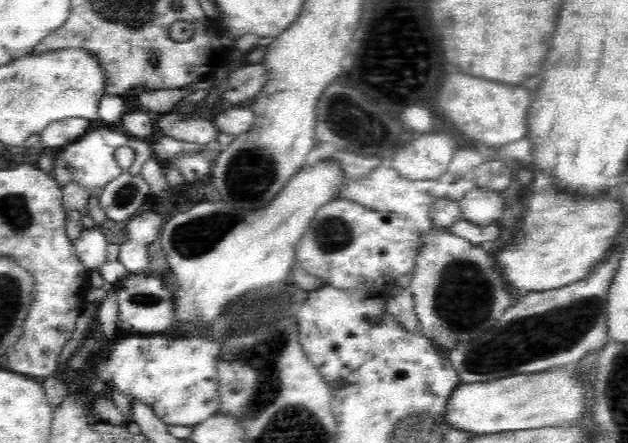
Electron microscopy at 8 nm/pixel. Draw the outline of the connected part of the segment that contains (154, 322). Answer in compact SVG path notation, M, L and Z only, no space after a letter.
M124 289L116 291L116 299L120 305L118 315L118 329L126 329L130 333L140 335L152 335L152 333L164 333L170 327L176 327L176 313L174 313L174 301L162 299L156 295L144 295L138 297L124 293Z

